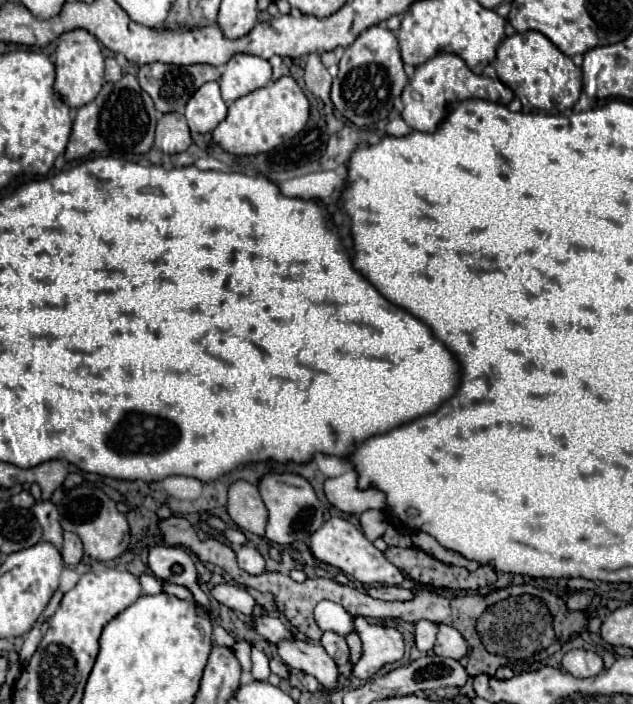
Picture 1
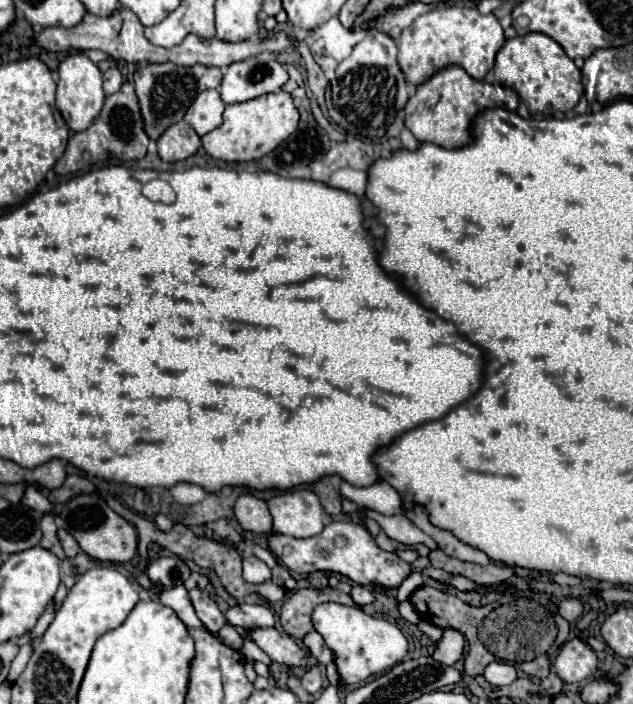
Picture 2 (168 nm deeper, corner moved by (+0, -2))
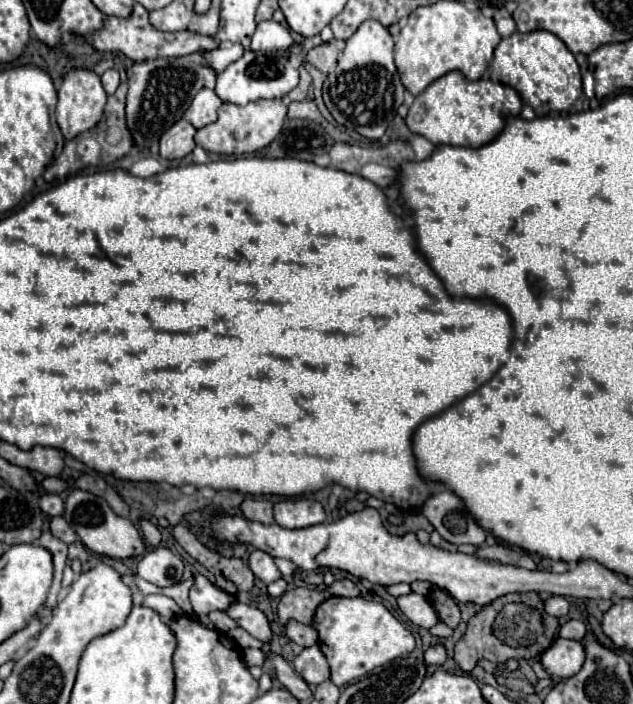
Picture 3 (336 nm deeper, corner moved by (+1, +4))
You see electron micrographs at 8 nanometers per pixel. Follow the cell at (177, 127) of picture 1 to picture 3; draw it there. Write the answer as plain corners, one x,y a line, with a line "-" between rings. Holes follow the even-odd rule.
179,120
175,122
159,140
161,144
161,156
167,160
175,160
175,158
183,158
189,152
193,152
195,148
195,128
187,122
187,120

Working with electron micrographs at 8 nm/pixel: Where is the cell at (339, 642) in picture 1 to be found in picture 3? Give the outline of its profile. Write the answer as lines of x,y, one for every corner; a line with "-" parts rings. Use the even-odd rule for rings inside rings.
289,622
289,624
285,626
285,634
287,634
293,642
297,642
297,644
301,644
301,646
305,646
305,648
319,644
317,630
315,630
313,626
307,626
307,624
301,624
301,622

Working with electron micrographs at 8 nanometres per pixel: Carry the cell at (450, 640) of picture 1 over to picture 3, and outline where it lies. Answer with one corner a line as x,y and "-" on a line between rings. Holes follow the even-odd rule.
435,644
435,646
431,646
431,648
425,652
425,662
427,662
429,666
439,666
439,664
443,664
445,660
447,660
447,650
445,650
443,644

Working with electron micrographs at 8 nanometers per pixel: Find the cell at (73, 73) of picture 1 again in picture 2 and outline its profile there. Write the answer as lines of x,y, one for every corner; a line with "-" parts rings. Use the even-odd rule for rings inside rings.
72,54
62,60
58,68
58,90
56,90
56,108
60,110
62,118
66,120
72,132
82,132
96,120
100,108
104,106
104,90
102,90
102,72
86,54

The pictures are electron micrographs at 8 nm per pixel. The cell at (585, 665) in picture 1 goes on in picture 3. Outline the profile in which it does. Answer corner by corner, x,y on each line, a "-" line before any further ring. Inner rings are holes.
557,638
541,656
543,668
553,678
571,678
575,676
585,662
585,646
577,640

